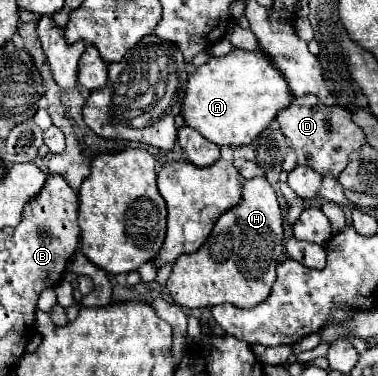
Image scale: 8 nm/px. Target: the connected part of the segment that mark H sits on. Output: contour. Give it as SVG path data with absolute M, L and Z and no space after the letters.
M250 179L244 183L242 203L228 209L216 221L206 243L198 251L190 255L180 255L174 261L174 269L172 275L168 277L166 287L174 303L184 309L206 309L222 303L230 303L240 309L252 309L270 295L270 289L276 281L276 263L282 251L284 251L284 217L276 201L276 193L266 179Z

